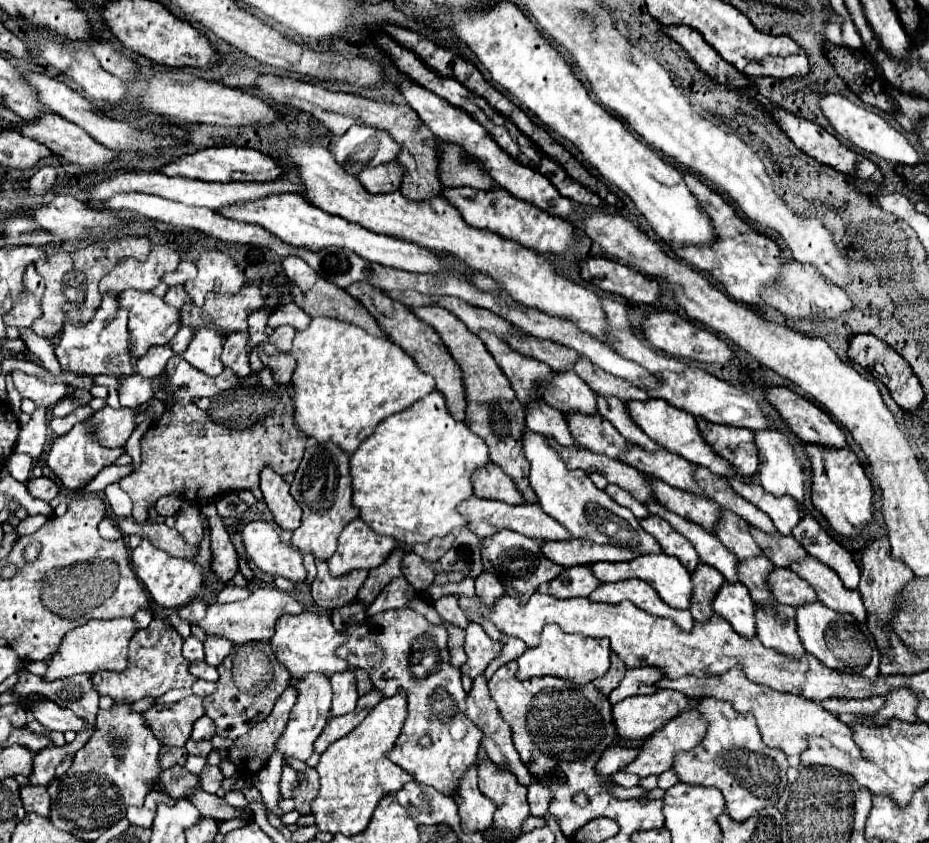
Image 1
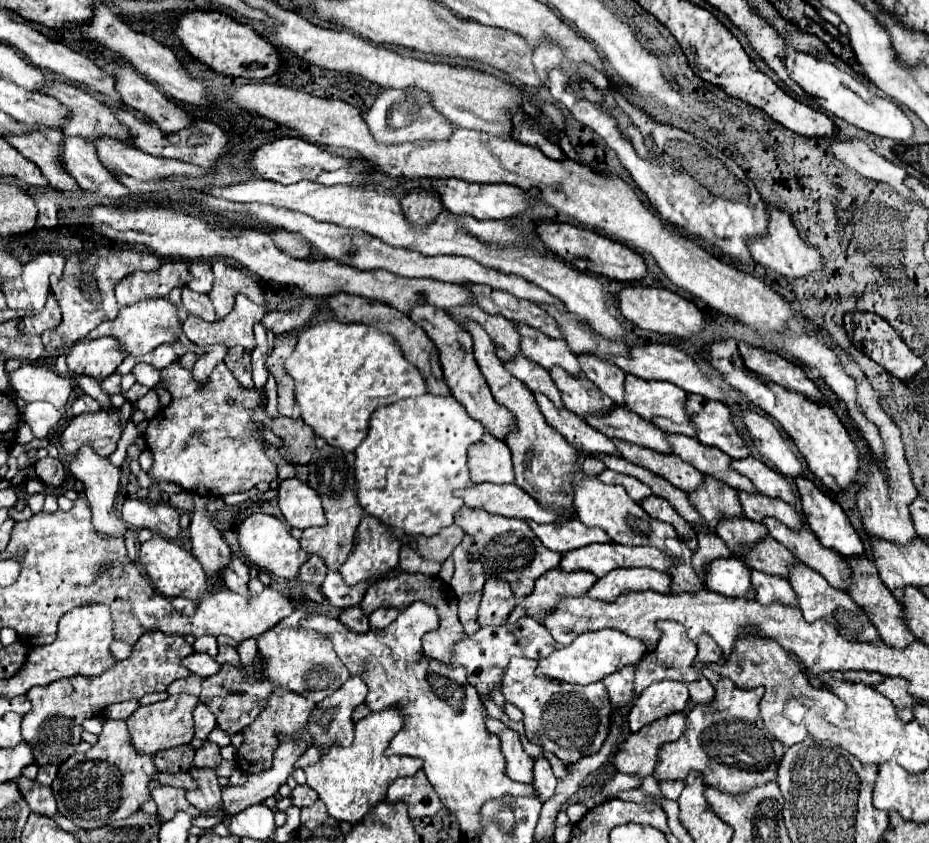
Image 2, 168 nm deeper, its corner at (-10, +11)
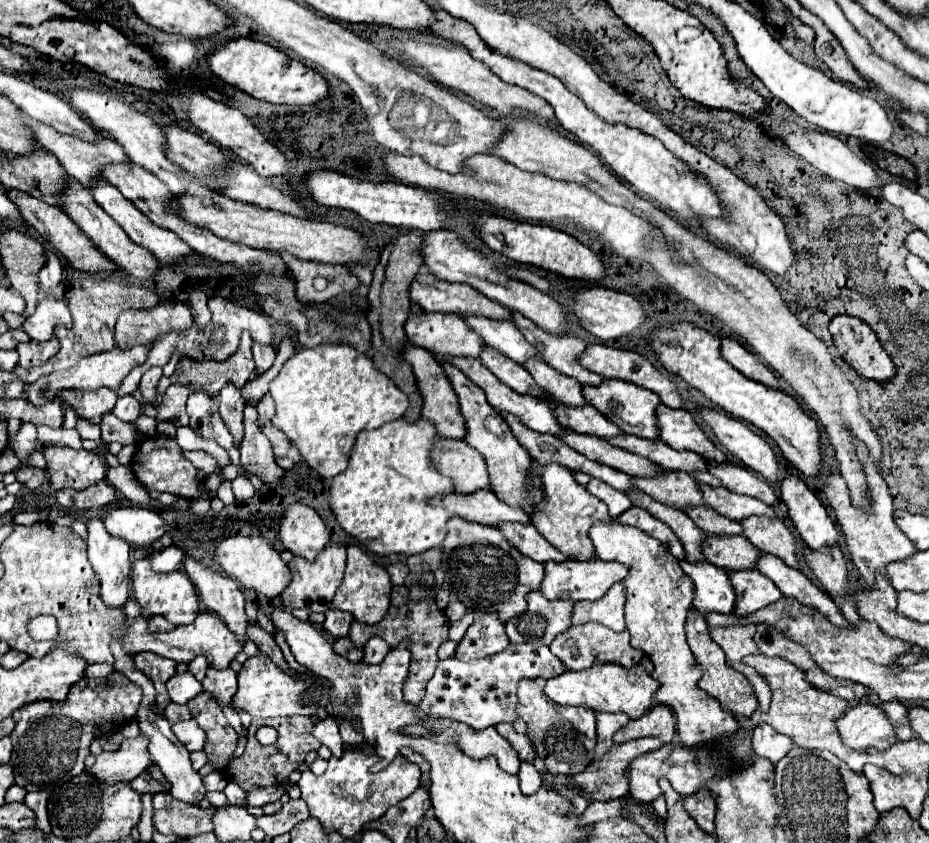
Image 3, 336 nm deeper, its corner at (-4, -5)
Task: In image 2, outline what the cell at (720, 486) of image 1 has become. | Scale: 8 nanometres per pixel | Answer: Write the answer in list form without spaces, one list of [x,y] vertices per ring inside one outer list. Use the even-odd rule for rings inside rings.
[[[672,434],[672,448],[676,448],[676,456],[680,456],[684,462],[694,466],[702,474],[712,476],[738,492],[748,492],[748,494],[758,492],[746,476],[740,476],[736,470],[730,468],[732,460],[730,456],[724,456],[724,452],[716,448],[708,448],[700,444],[696,438],[680,436],[680,434]]]

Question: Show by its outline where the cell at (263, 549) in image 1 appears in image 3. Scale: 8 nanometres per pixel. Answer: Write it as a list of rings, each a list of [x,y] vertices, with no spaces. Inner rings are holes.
[[[230,536],[222,540],[214,550],[214,560],[228,578],[268,598],[278,596],[290,584],[288,566],[282,562],[280,554],[260,536]]]

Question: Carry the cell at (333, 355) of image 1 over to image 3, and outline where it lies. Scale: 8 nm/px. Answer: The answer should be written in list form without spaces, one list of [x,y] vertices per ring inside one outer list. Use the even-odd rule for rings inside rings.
[[[346,344],[300,348],[270,382],[270,396],[276,404],[276,414],[272,418],[274,426],[286,434],[288,442],[296,446],[306,464],[322,478],[334,478],[348,466],[348,454],[360,430],[380,428],[386,422],[398,420],[408,408],[406,394],[388,376],[378,372],[368,356],[354,352],[354,348],[346,348]]]

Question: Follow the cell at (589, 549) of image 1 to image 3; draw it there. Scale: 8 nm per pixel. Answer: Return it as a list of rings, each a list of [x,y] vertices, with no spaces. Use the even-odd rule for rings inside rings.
[[[498,522],[496,528],[502,532],[502,536],[524,556],[546,562],[546,560],[566,560],[568,556],[562,554],[558,548],[554,548],[532,524],[518,524],[518,522]]]

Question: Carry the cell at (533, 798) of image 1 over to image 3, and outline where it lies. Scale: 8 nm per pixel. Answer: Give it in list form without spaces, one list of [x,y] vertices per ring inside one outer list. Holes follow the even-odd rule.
[[[522,762],[520,764],[520,770],[518,770],[518,778],[520,778],[520,788],[524,794],[534,794],[540,786],[542,786],[542,780],[540,780],[540,774],[536,772],[536,768],[528,762]]]

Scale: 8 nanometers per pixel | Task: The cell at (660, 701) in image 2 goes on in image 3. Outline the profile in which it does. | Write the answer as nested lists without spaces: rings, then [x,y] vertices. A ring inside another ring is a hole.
[[[656,704],[650,708],[646,716],[642,716],[642,720],[630,720],[624,728],[620,728],[614,734],[614,742],[622,744],[634,738],[654,736],[654,738],[660,738],[664,744],[670,744],[674,742],[674,734],[676,734],[674,714],[664,704]]]

